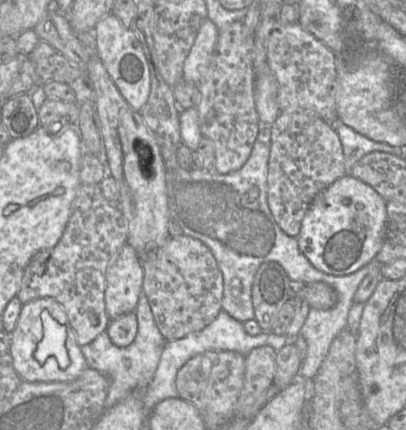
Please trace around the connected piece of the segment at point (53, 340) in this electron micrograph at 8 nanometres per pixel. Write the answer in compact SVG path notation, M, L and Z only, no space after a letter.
M43 310L40 316L43 325L43 338L38 343L33 356L39 364L44 364L48 357L55 357L59 367L66 369L70 364L65 346L66 327L56 321L48 310Z

